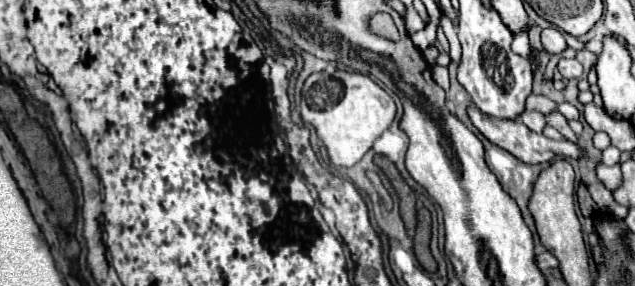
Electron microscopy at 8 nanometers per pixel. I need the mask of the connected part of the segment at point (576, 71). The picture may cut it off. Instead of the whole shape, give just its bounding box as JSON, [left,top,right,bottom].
[558,58,584,80]

